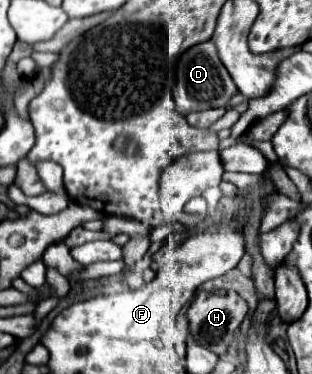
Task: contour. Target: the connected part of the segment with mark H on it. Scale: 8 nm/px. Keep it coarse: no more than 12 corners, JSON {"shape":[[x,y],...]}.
{"shape":[[237,292],[201,294],[189,310],[193,338],[223,354],[247,316]]}

